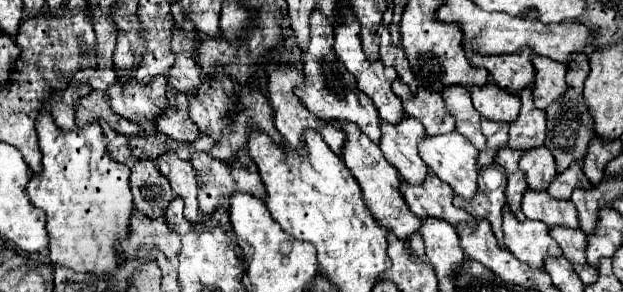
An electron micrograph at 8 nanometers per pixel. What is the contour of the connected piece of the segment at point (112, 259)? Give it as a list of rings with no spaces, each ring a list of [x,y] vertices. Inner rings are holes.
[[[43,108],[37,118],[39,148],[43,154],[43,170],[33,174],[25,186],[31,204],[47,214],[47,234],[49,234],[49,258],[53,264],[67,266],[75,272],[111,272],[117,268],[119,254],[115,242],[127,238],[129,218],[133,214],[133,196],[129,190],[129,168],[113,160],[107,152],[107,138],[101,132],[99,122],[89,122],[77,130],[61,130],[53,116]]]

